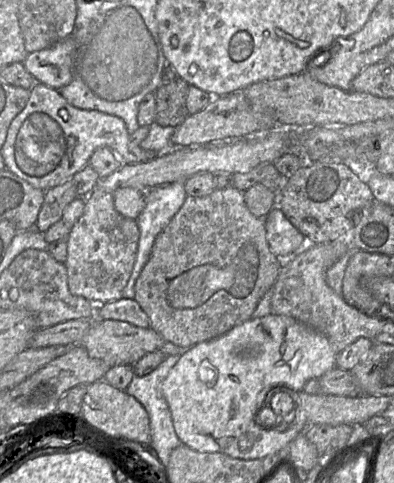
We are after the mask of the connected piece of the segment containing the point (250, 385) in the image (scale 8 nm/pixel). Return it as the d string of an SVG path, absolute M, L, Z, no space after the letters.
M269 314L244 321L226 333L184 351L163 380L161 392L171 411L175 432L183 444L198 452L222 453L243 460L263 459L278 453L299 434L305 434L307 427L306 411L300 400L295 407L296 419L289 429L281 432L276 427L258 424L257 412L262 408L267 393L282 386L295 392L302 391L308 380L319 379L336 367L337 354L324 334L292 317Z

